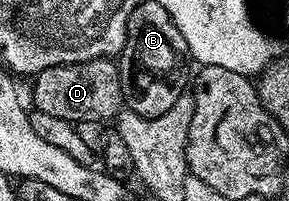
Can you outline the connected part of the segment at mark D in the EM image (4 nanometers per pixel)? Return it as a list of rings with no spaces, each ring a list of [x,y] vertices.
[[[114,58],[91,59],[88,63],[66,63],[63,67],[50,67],[40,75],[34,76],[35,88],[31,91],[34,110],[49,113],[52,117],[61,117],[76,124],[90,119],[114,120],[124,106],[123,90],[119,80],[119,64]]]

